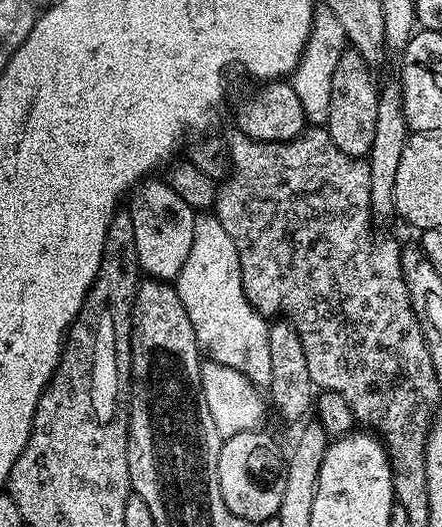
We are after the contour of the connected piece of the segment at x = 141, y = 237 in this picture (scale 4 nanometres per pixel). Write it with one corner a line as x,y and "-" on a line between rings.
148,180
143,183
135,191
136,203
130,207
130,213
132,216
132,223
134,224
134,244
136,245
136,251
138,252
138,260
140,261
140,269
149,279
152,280
175,280
182,272
182,264
186,264
186,256
190,256
190,244
194,244
194,224
196,223
197,211
192,210
187,204
186,200
182,200
182,196
178,196
178,192
174,192
174,188
170,188
167,181
160,180
160,182
152,182

